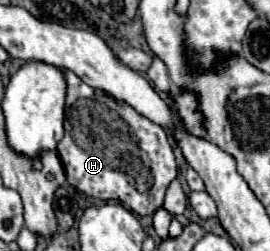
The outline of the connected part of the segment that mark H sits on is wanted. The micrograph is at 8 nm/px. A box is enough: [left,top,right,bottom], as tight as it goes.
[57,72,177,216]

